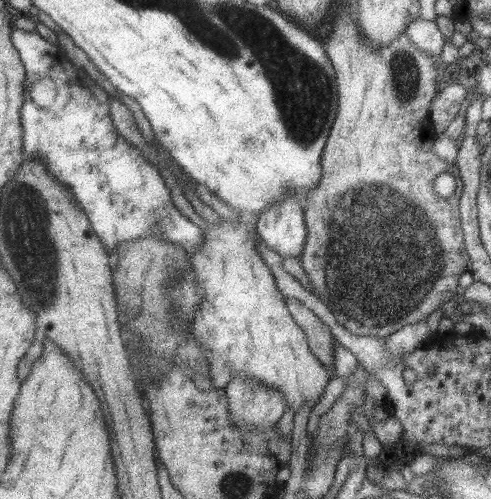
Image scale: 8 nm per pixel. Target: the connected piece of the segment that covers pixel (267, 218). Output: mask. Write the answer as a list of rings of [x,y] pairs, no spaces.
[[[287,197],[282,203],[266,208],[258,217],[256,229],[260,238],[283,259],[301,256],[308,231],[303,212],[303,197]]]

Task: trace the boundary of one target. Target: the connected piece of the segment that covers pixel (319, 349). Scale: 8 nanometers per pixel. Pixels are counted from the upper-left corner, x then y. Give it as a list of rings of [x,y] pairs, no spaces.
[[[285,296],[285,300],[294,320],[305,332],[310,349],[330,371],[331,380],[334,378],[334,336],[331,329],[298,299]]]

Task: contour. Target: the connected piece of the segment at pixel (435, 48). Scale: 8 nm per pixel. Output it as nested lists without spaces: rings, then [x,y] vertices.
[[[419,17],[407,26],[405,32],[417,50],[435,59],[441,56],[446,39],[434,20]]]

